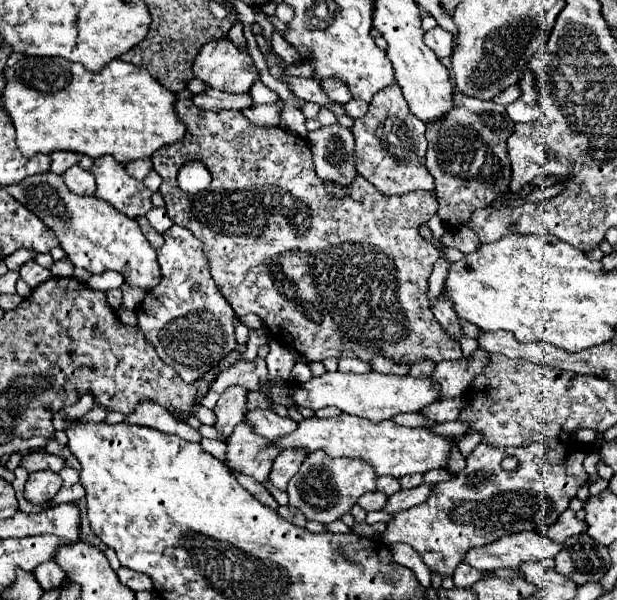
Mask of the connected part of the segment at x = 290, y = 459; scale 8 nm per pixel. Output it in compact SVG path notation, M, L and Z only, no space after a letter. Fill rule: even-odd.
M282 450L274 464L272 464L272 472L270 472L270 482L280 488L286 490L288 480L298 472L302 460L306 458L306 454L302 454L302 450Z

